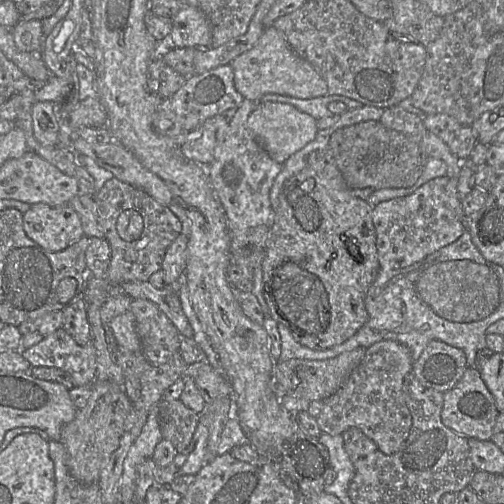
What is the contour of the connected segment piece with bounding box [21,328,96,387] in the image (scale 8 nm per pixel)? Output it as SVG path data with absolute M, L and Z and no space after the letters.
M64 328L57 329L21 351L32 367L56 367L67 372L74 387L92 384L96 379L96 349L93 342L81 346Z

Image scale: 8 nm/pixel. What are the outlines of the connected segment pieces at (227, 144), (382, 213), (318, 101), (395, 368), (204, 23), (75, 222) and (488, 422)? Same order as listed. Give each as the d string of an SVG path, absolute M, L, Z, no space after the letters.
M242 101L229 122L224 141L215 148L212 163L206 166L210 183L226 213L231 237L234 231L244 231L262 224L270 225L270 190L282 169L282 164L267 154L247 126L248 117L256 106L255 101Z
M449 177L431 179L415 192L375 205L372 220L380 268L396 270L408 267L457 240L466 230L466 220L459 219L448 205L446 185Z
M265 94L259 100L259 103L279 102L294 106L296 109L311 115L316 120L326 117L332 117L334 114L329 111L328 104L332 101L343 102L348 110L362 108L365 106L361 102L340 95L325 95L317 98L300 99L281 94Z
M382 340L366 348L361 363L332 395L311 401L307 412L315 418L322 433L341 435L350 427L360 429L386 455L396 453L405 443L412 426L412 416L403 392L404 377L412 373L414 360L408 347Z
M186 4L172 20L167 43L170 48L209 48L212 43L212 25L206 14Z
M32 204L23 213L26 235L43 249L64 250L84 236L78 213L69 205Z
M467 367L459 382L444 393L441 421L459 435L478 440L490 440L498 414L494 397L485 385L477 367Z

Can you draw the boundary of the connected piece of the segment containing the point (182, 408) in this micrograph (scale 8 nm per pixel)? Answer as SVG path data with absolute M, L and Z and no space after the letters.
M162 398L157 407L163 438L169 440L178 452L184 451L192 440L200 415L180 399Z

